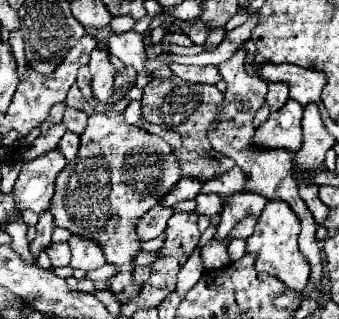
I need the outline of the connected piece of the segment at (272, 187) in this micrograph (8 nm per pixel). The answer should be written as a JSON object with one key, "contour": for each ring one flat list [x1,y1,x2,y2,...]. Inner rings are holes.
{"contour":[[241,44,235,54,226,62,217,66,219,74,223,76,223,80,227,82,227,92,223,98,223,106,221,106,221,124,215,126,209,132,209,140,211,146,215,150,219,150,223,156,229,156,231,160,235,160,235,164,239,168,245,170,247,174,247,184,243,192,255,192,265,196,267,200,283,200,289,204,289,208,297,214,297,218,301,220,301,234,299,234,299,250,301,254,307,258,307,262,311,264,311,284,321,290,321,282,323,282,323,264,321,264,321,250,317,246,317,238,315,238,315,230,317,230,317,222,313,220,311,212,307,210,305,202,299,196,297,190,297,180,293,178,293,166,291,166,291,158,287,150,257,150,251,144,253,138,253,116,255,112,263,106,265,102,265,94,267,94,267,82,263,82,261,78,253,78,251,74,245,72,245,57,247,56,247,48,245,44]]}

